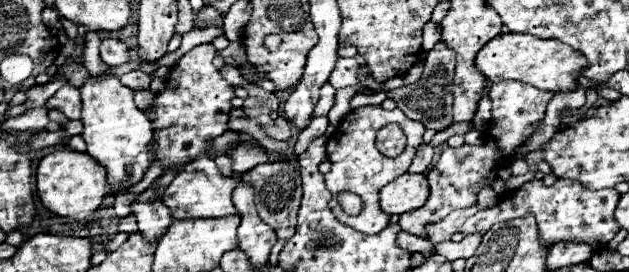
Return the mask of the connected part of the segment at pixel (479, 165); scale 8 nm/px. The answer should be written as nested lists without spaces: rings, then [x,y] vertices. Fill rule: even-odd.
[[[496,82],[488,88],[488,96],[492,98],[492,120],[490,124],[496,126],[496,138],[486,138],[482,146],[460,146],[460,148],[446,148],[436,166],[428,172],[430,182],[430,198],[428,202],[414,210],[400,216],[400,228],[414,236],[426,236],[426,224],[440,222],[444,216],[458,208],[470,208],[476,204],[476,196],[484,186],[490,186],[496,180],[498,166],[506,164],[512,152],[522,146],[538,124],[544,118],[546,104],[550,102],[552,94],[542,92],[534,86],[522,82]]]

